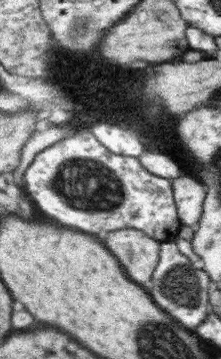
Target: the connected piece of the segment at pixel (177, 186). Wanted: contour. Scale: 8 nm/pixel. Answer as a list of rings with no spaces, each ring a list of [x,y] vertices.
[[[184,173],[170,179],[170,187],[178,221],[194,228],[202,213],[205,187],[196,177]]]

